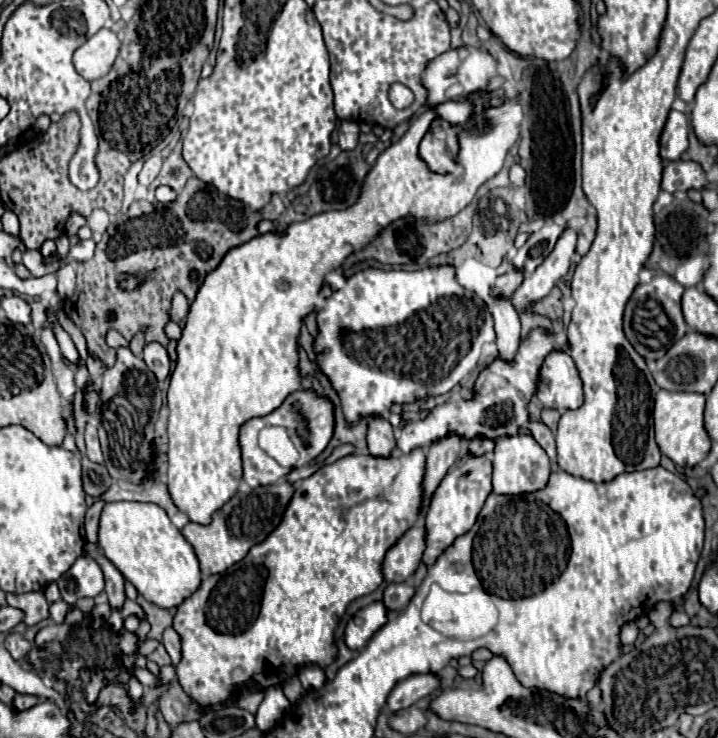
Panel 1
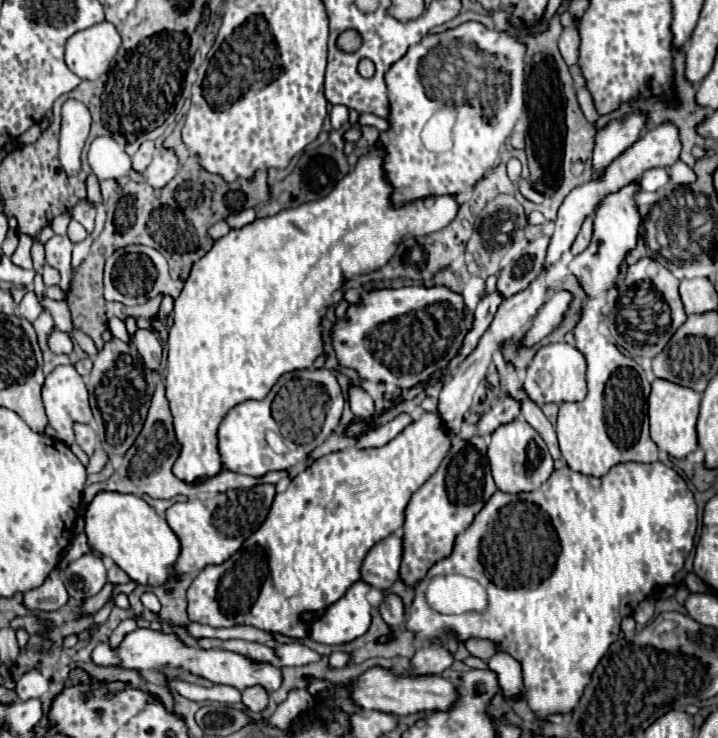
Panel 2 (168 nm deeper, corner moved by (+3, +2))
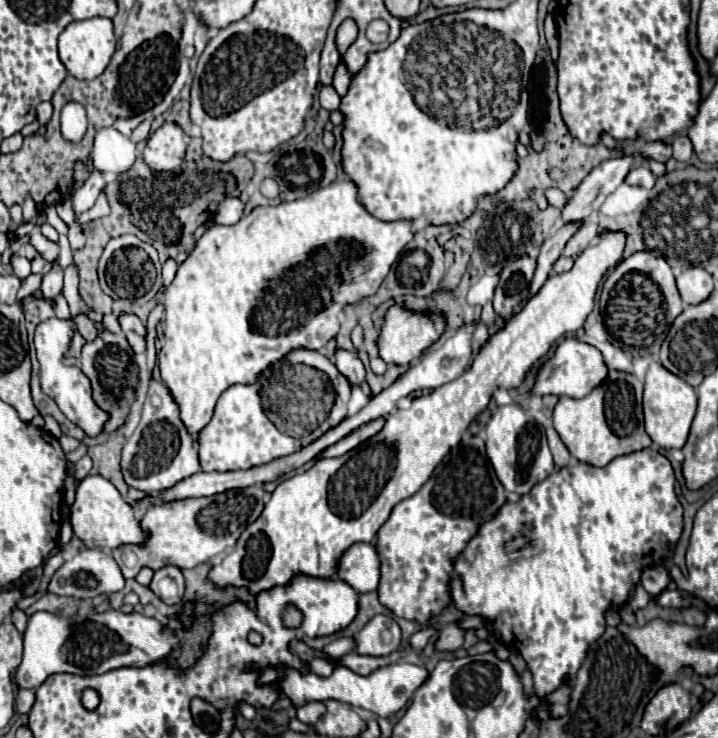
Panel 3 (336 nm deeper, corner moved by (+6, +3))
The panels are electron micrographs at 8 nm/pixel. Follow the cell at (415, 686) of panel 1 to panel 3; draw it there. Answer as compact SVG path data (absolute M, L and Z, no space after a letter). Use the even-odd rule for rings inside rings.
M455 622L443 626L443 630L441 630L441 634L439 634L437 642L435 642L435 650L439 650L439 652L453 652L453 650L457 650L463 644L463 634L465 632Z

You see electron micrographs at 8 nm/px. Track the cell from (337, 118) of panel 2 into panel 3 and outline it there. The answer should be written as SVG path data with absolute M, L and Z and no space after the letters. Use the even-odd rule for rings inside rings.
M323 86L323 88L321 88L319 102L321 102L321 106L323 106L325 110L329 110L329 112L339 110L339 106L341 106L341 98L339 98L339 94L335 92L333 86Z

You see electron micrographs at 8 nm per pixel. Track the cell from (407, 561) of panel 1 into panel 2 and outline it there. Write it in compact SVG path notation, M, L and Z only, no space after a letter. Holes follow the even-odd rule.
M390 535L378 541L366 553L362 561L360 577L370 587L384 591L398 579L400 561L402 561L402 539L400 535Z

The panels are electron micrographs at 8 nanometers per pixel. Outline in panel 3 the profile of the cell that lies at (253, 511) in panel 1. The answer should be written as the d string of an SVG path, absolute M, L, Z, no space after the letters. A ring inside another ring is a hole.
M253 488L229 490L211 498L185 498L179 502L159 504L147 510L141 518L143 530L149 532L145 546L119 546L113 550L113 558L119 564L125 578L135 578L143 566L159 570L163 566L195 568L221 554L225 548L235 546L241 532L247 528L247 518L255 510L257 494Z

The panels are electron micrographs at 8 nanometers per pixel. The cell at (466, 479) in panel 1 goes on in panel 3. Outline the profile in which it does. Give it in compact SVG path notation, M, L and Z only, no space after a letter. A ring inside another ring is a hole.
M469 432L435 468L431 478L417 494L399 502L389 520L379 528L377 552L381 558L379 600L395 616L427 624L445 606L449 606L447 582L453 558L477 528L491 520L507 500L505 488L497 480L485 454L485 442Z

